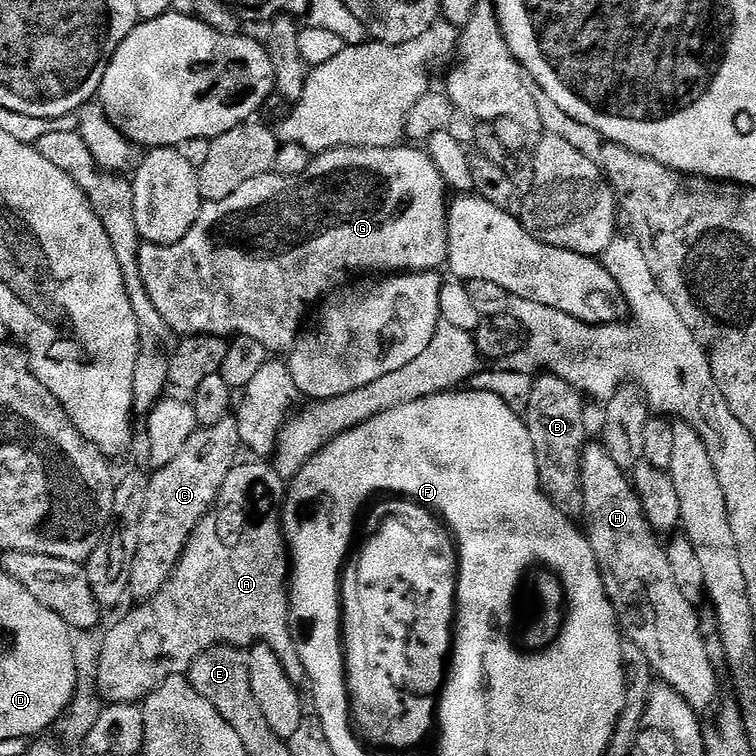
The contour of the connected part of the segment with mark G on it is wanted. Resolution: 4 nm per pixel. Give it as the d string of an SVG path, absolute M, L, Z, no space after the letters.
M420 146L404 148L331 148L329 152L319 153L313 159L310 174L302 176L278 176L269 174L250 178L250 182L238 186L230 198L207 201L201 207L194 226L182 238L173 244L141 243L138 256L138 268L142 270L142 282L146 286L146 294L150 294L150 302L158 309L158 314L166 318L177 337L185 336L222 336L235 338L249 336L268 348L269 353L291 353L296 340L302 331L302 325L313 306L319 305L329 294L347 285L355 272L360 274L403 274L405 272L436 272L448 263L448 205L450 192L444 178L436 168L428 152Z

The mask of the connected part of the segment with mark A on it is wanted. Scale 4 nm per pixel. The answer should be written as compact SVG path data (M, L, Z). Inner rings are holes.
M237 463L236 467L230 470L230 474L226 474L226 482L222 482L222 490L218 494L216 505L204 515L202 522L198 522L196 533L191 536L188 544L184 547L182 558L176 564L175 570L172 571L172 577L166 582L166 586L162 586L162 590L158 590L158 594L154 594L149 600L137 603L135 605L136 609L133 612L126 613L112 629L108 628L105 631L105 645L102 649L102 658L98 665L97 690L109 705L136 704L143 701L144 697L149 696L159 684L166 682L166 678L187 674L194 662L194 658L198 658L206 650L221 646L231 646L241 650L247 650L253 644L270 646L270 650L274 650L274 654L278 654L278 662L282 662L286 674L290 674L293 682L297 686L305 683L304 667L302 666L302 658L298 654L294 625L292 623L290 553L288 542L284 539L284 518L282 513L284 510L284 497L286 495L286 481L277 474L275 467L271 463L252 463L256 464Z

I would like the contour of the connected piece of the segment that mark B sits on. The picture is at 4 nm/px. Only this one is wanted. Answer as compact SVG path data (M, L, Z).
M540 374L532 381L526 413L530 442L534 442L534 458L538 462L540 487L561 512L573 518L579 517L584 510L580 459L589 439L588 428L584 425L584 403L585 397L570 386L570 382L560 376Z

